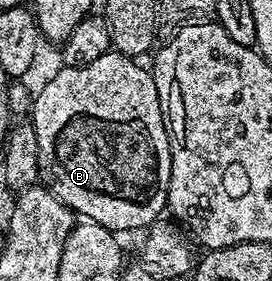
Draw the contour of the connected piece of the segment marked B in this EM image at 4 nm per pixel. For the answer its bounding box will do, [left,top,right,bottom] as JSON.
[29,51,171,233]

